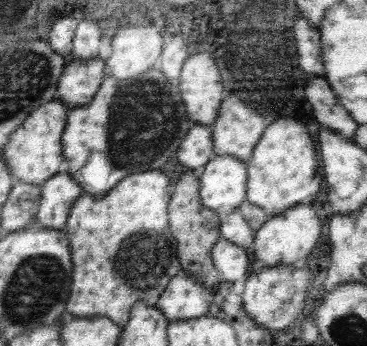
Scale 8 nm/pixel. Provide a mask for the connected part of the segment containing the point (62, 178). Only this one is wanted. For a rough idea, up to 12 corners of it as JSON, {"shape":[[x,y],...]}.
{"shape":[[63,168],[41,187],[35,220],[64,230],[84,190]]}

